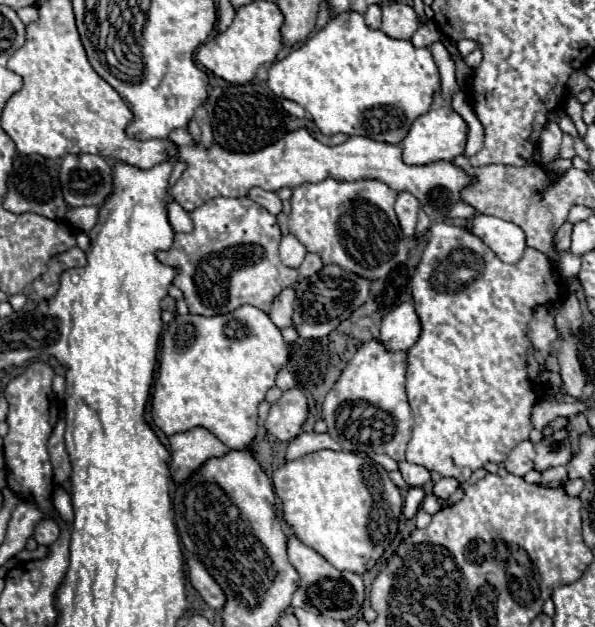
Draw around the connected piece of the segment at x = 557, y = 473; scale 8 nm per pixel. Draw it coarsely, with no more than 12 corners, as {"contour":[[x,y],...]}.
{"contour":[[563,466],[543,472],[541,486],[559,488],[567,480]]}

